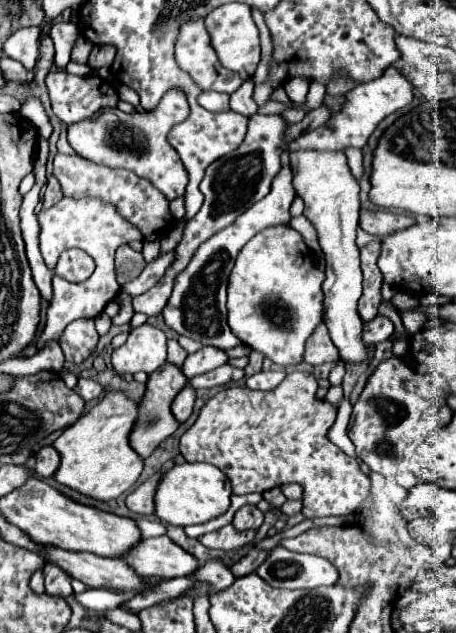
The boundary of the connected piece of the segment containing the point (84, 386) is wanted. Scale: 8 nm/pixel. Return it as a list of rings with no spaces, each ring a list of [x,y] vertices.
[[[79,378],[79,382],[77,382],[77,386],[75,386],[75,392],[83,398],[83,400],[95,400],[95,398],[99,398],[101,396],[101,392],[103,392],[103,386],[101,384],[97,384],[95,380],[85,380],[85,378]]]

